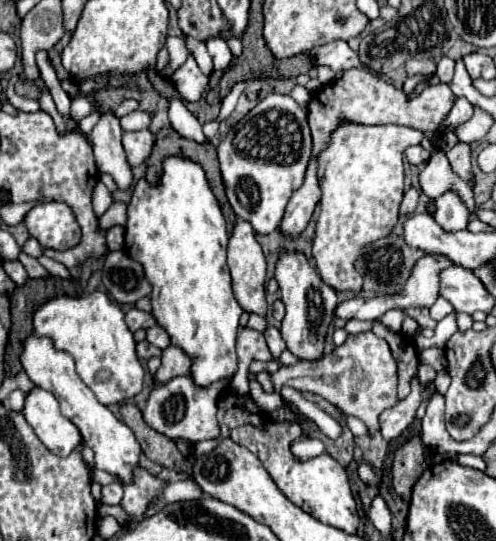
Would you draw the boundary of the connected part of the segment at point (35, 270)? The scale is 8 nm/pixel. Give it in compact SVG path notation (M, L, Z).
M20 252L18 260L22 262L22 266L26 268L26 272L28 272L28 276L30 276L30 278L44 278L44 276L48 276L48 272L40 266L40 262L38 262L36 258L28 256L26 252Z

